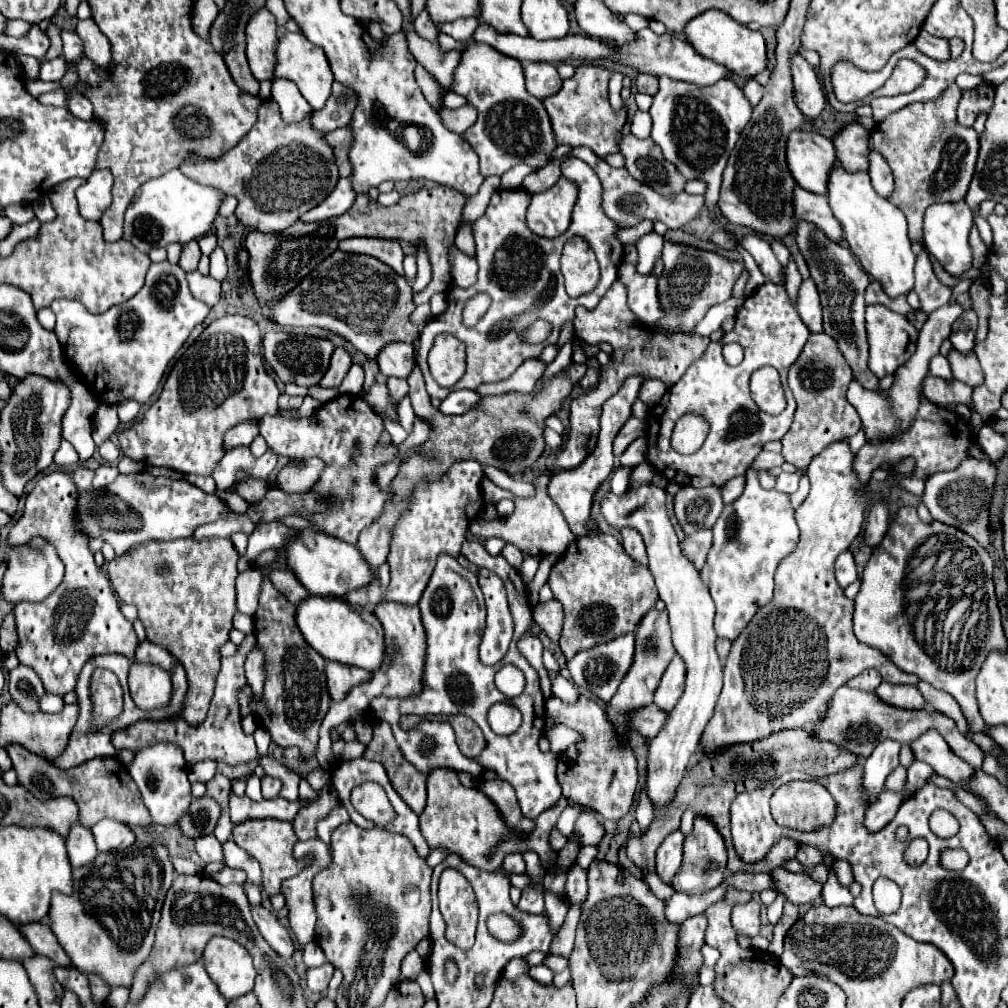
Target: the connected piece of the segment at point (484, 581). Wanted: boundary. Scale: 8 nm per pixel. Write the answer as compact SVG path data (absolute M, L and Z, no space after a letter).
M479 569L477 581L481 585L485 605L487 605L487 625L479 645L479 657L485 665L495 665L507 653L513 635L513 619L507 607L507 595L501 579L487 571Z

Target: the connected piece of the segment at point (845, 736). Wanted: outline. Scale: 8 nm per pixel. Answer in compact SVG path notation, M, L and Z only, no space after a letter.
M839 687L831 701L827 703L827 709L823 713L823 719L809 725L809 733L815 739L829 741L845 751L851 751L859 757L871 755L875 745L879 745L883 739L897 739L899 743L909 743L915 737L919 737L923 731L935 727L943 739L949 743L951 751L959 755L963 761L967 761L971 767L981 767L983 763L983 751L973 741L967 741L955 727L955 721L947 715L935 711L935 715L927 715L927 711L899 711L897 707L887 707L879 699L875 699L875 693L865 693L851 687Z

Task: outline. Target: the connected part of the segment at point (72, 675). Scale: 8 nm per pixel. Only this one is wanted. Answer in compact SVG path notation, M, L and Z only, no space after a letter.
M51 473L39 477L33 491L27 495L25 511L9 533L9 545L23 545L31 537L45 537L55 543L61 561L65 563L63 583L41 603L23 601L15 605L17 623L17 657L23 665L37 671L47 687L47 693L65 695L75 691L83 665L103 653L125 653L133 659L137 635L133 625L123 617L117 599L111 591L107 575L95 565L93 553L87 547L87 537L75 527L77 487L67 473Z

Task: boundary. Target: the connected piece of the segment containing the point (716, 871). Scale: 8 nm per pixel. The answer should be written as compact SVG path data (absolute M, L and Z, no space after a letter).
M697 815L693 823L693 831L685 837L685 843L683 843L683 863L671 881L673 889L691 893L691 895L715 889L725 879L725 869L727 869L727 849L721 833L717 831L715 823L709 817Z

